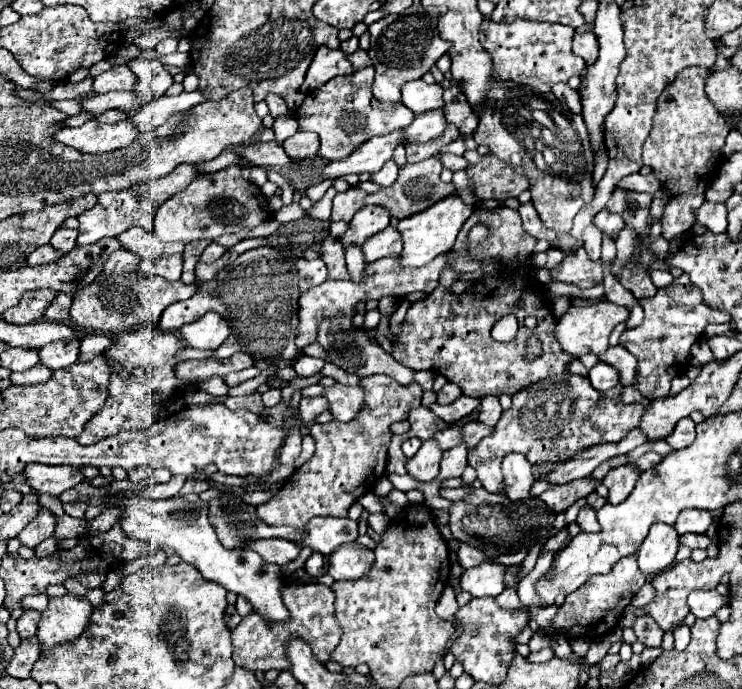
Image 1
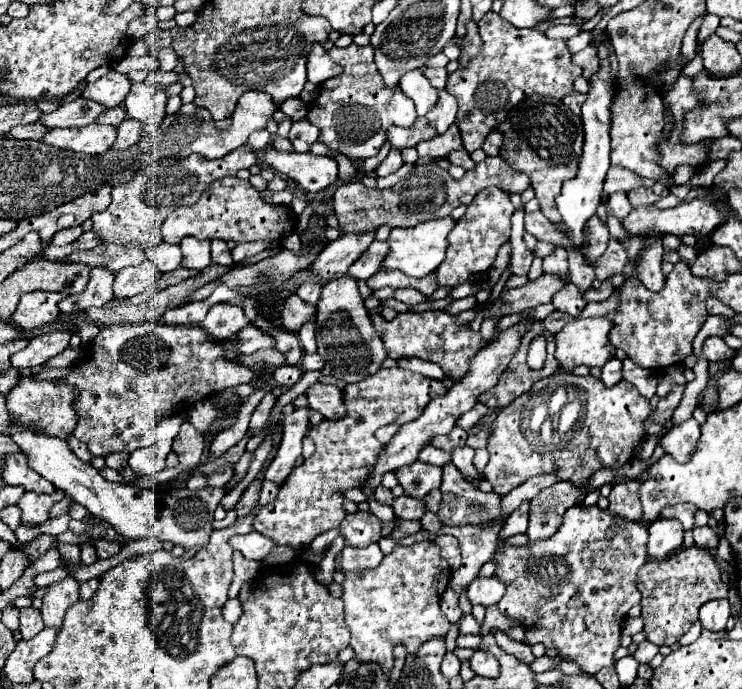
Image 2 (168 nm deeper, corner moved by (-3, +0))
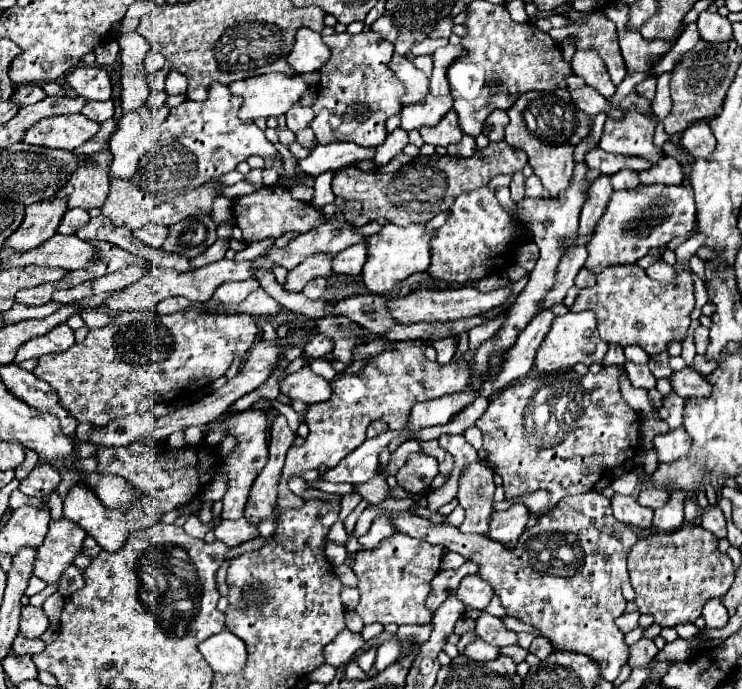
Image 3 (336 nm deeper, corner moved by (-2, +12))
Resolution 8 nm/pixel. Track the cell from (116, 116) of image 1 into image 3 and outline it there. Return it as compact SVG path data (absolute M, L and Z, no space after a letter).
M105 100L105 102L87 102L81 112L83 112L87 118L91 118L91 120L95 120L95 122L101 124L101 122L113 118L115 108L113 108L113 102L111 102L111 100Z

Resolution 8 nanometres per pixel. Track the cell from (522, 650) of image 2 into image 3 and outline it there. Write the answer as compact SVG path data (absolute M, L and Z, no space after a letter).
M487 612L481 614L481 618L477 620L477 628L475 628L477 636L489 644L493 644L495 648L503 648L509 644L515 644L515 632L509 632L503 622Z

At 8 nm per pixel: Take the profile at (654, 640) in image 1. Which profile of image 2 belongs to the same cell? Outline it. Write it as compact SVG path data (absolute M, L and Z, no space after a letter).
M644 640L642 644L638 644L638 650L634 652L634 658L640 664L648 664L656 654L658 654L658 646L652 644L652 642L648 642L648 640Z

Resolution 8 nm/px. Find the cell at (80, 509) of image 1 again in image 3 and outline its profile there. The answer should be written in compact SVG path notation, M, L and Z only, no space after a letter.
M15 490L15 492L9 496L9 508L11 508L11 510L21 508L21 506L39 506L41 502L43 502L43 498L25 496L25 494L21 494L19 490Z

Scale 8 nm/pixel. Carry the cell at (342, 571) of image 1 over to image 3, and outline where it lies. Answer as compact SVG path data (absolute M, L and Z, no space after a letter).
M385 514L385 516L377 516L377 518L373 520L369 532L367 532L365 536L361 536L359 542L361 542L363 548L367 550L367 548L375 548L381 540L385 540L385 538L389 538L389 536L393 536L393 534L397 534L397 528L391 524L391 518Z

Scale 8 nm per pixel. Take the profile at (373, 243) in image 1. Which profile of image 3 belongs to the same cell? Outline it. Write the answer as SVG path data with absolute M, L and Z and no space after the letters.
M365 242L355 244L355 246L339 252L339 256L333 256L333 274L359 276L365 260L367 260L367 244Z

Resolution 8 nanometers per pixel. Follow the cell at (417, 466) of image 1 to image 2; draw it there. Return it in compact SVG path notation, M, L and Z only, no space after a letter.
M416 460L396 472L400 486L412 498L424 498L428 492L438 490L442 484L442 468Z

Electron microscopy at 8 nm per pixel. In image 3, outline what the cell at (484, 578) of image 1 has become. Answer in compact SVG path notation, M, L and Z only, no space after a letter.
M477 574L465 576L457 588L457 598L465 604L465 608L473 610L485 610L485 606L493 598L493 588L481 580Z

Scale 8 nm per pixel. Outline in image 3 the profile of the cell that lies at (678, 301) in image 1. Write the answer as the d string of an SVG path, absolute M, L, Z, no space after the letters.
M635 264L607 268L607 272L597 276L597 284L593 288L583 288L579 292L571 312L593 310L599 334L609 344L635 344L641 346L649 356L659 354L667 350L669 342L683 342L691 324L689 314L695 306L691 272L679 264L675 264L675 270L679 272L679 278L671 282L657 282Z

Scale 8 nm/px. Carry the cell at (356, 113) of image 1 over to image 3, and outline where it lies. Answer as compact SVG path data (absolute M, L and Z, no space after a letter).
M379 32L359 34L331 34L323 36L323 42L331 50L331 58L321 66L317 100L313 102L315 118L309 128L315 132L319 144L331 142L355 142L359 146L379 146L387 138L385 122L401 110L399 96L403 84L395 80L395 74L387 68L393 56L393 44L383 40Z

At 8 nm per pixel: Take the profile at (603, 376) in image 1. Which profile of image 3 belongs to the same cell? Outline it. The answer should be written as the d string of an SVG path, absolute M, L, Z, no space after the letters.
M609 344L607 356L603 366L623 366L625 364L625 356L623 356L623 346L619 344Z

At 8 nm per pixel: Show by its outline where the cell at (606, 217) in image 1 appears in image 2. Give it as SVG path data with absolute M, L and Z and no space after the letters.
M614 192L610 194L608 198L608 208L612 210L612 214L618 218L618 220L624 220L628 214L630 214L630 204L628 204L628 198L626 198L626 192Z

